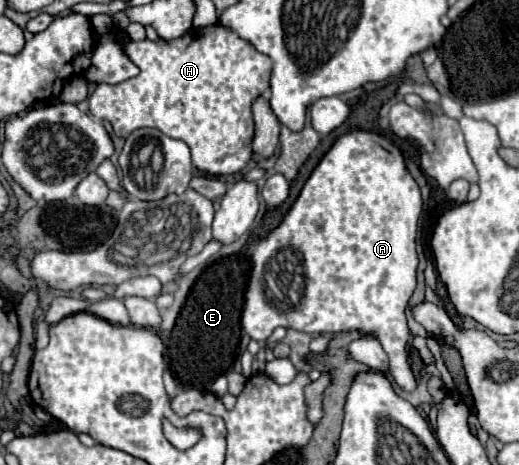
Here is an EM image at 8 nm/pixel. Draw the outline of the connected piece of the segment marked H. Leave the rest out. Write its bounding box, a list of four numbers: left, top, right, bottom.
[89,24,271,176]

